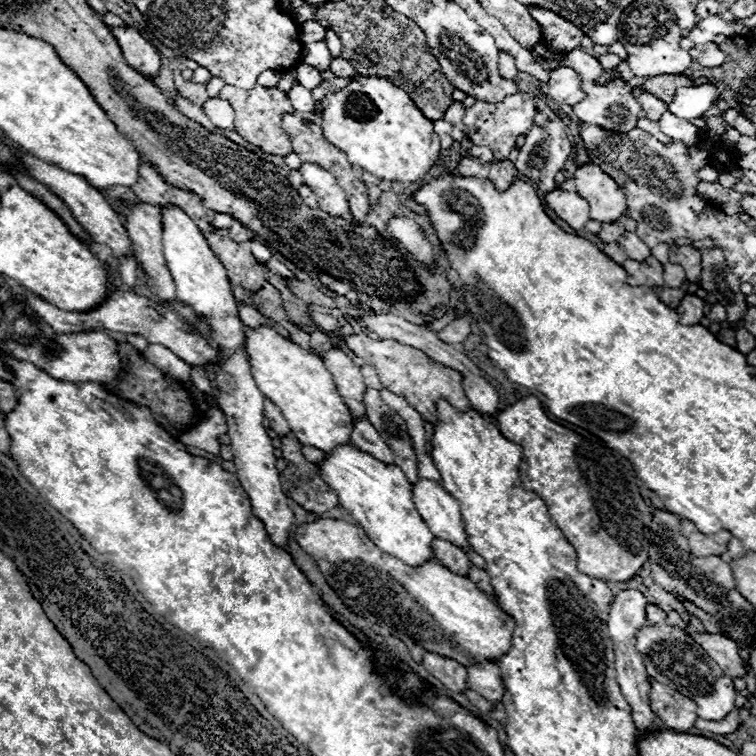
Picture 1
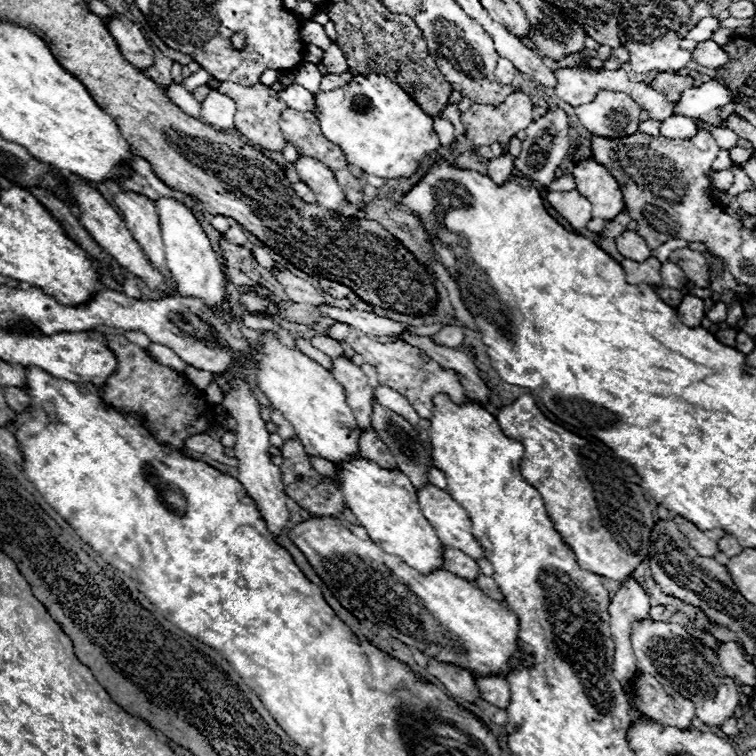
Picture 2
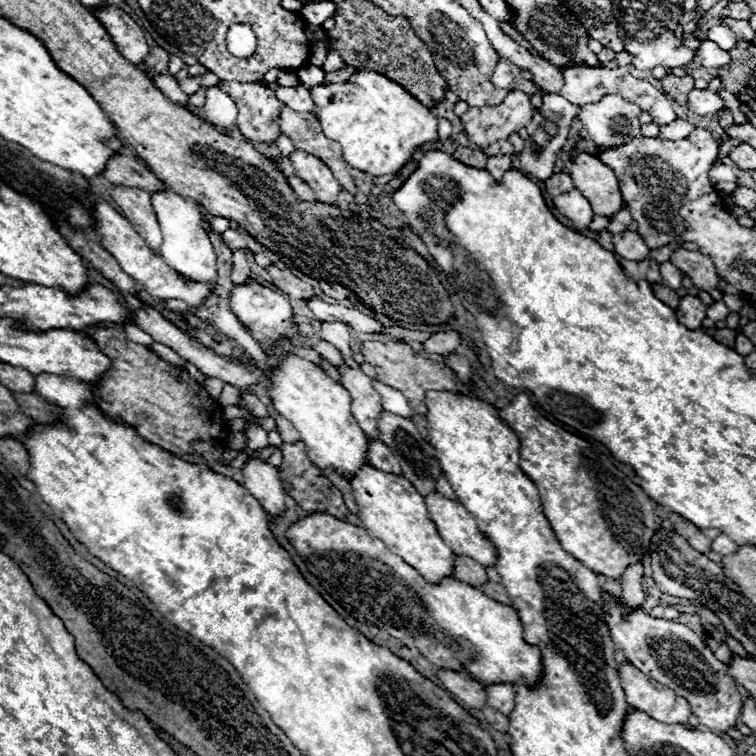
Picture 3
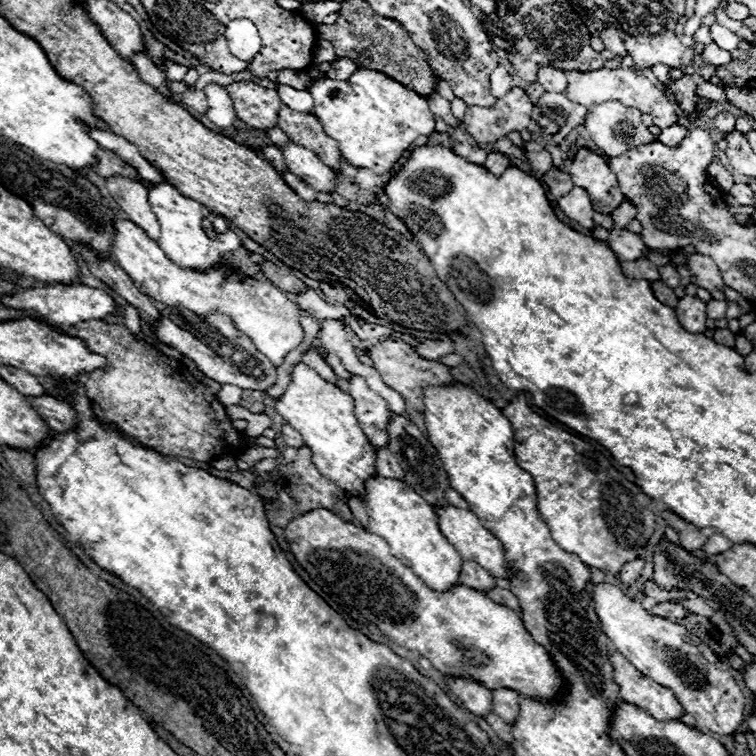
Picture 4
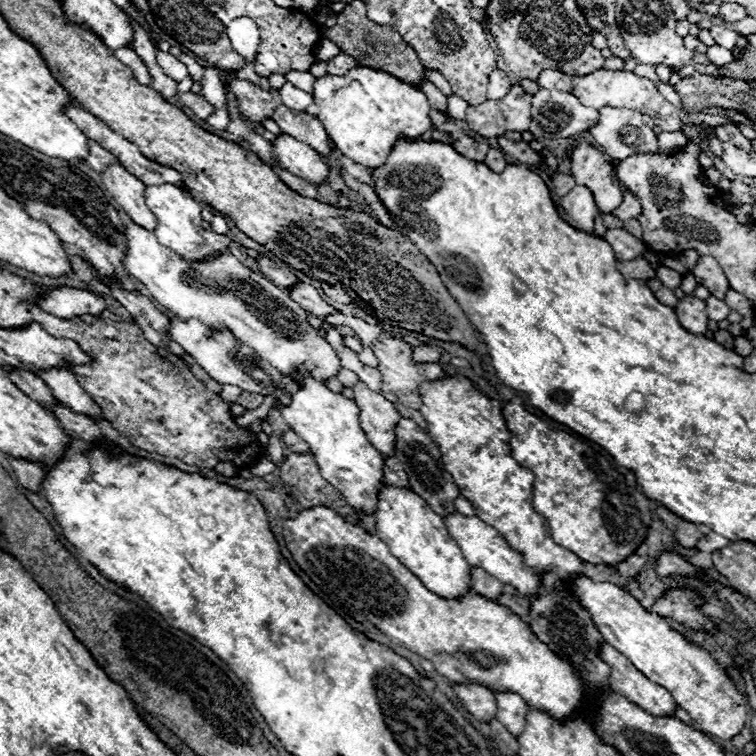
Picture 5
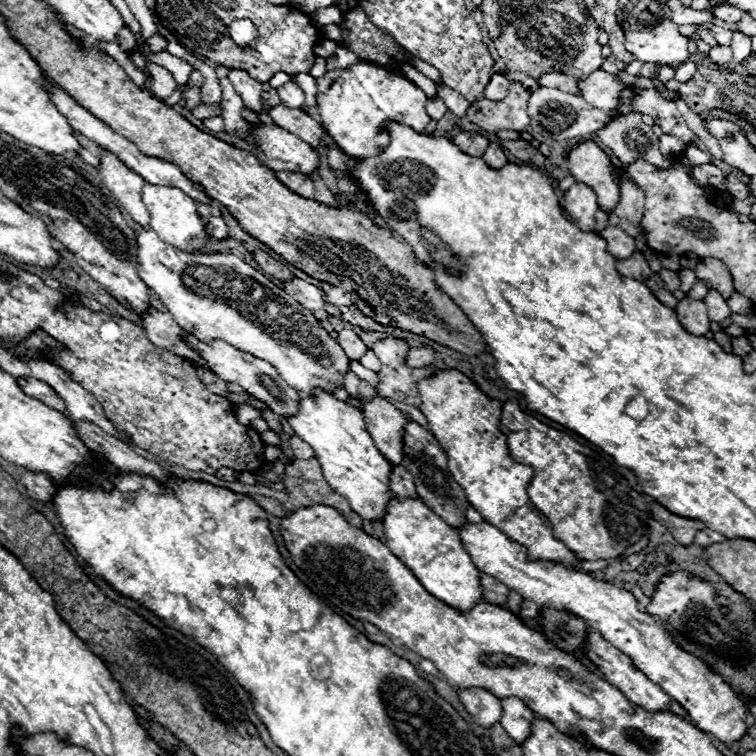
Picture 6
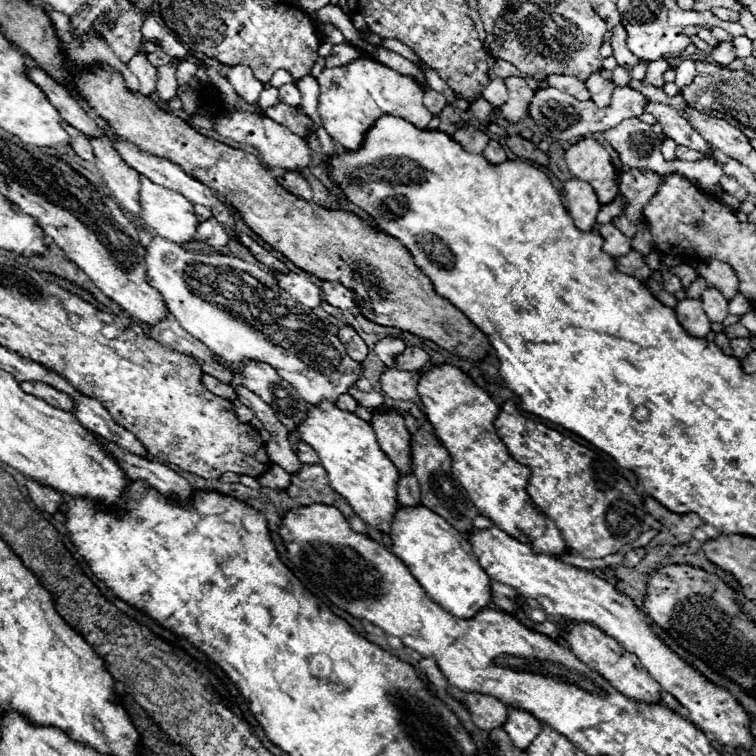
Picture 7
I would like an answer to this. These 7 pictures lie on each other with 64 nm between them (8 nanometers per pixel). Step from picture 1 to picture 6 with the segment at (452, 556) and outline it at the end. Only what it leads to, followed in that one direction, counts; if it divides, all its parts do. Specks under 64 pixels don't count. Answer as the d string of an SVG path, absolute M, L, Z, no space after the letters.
M482 574L482 588L484 588L486 602L496 604L496 606L506 606L506 602L508 602L508 592L510 592L508 586L504 586L502 582L490 578L488 574Z

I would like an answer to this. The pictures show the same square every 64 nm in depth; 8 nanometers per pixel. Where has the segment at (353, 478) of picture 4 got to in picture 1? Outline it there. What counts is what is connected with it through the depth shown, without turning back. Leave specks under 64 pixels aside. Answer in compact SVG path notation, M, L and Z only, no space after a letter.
M248 328L246 348L256 386L280 408L290 430L304 446L316 446L322 452L332 452L336 446L354 446L350 440L354 430L352 412L342 402L334 378L318 356L284 340L272 328Z

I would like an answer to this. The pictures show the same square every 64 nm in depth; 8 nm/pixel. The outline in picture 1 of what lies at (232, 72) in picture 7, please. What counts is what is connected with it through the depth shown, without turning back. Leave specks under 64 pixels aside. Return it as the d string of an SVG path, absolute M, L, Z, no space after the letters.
M224 84L224 88L220 90L220 96L226 98L232 104L232 108L236 110L236 132L246 142L250 142L274 156L286 156L288 152L292 152L290 140L288 140L286 132L282 130L282 116L286 112L292 112L286 92L282 92L278 88L264 88L260 84L256 84L256 88L252 88L252 90L242 90L242 88Z

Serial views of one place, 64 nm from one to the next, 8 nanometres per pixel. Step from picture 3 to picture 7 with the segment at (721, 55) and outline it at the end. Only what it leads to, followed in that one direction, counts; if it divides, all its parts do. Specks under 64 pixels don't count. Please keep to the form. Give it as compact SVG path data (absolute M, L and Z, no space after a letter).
M732 40L720 42L718 48L712 52L712 56L714 56L714 62L716 62L716 64L722 64L722 66L734 62L734 60L736 60L736 50L734 50L734 46L732 46Z

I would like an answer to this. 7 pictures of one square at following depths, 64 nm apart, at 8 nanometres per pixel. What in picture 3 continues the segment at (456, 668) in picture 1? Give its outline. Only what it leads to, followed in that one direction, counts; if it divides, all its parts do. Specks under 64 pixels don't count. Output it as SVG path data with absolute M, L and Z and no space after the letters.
M438 670L440 682L450 690L456 698L460 698L464 704L468 704L474 710L482 710L486 706L486 688L462 672L452 670Z

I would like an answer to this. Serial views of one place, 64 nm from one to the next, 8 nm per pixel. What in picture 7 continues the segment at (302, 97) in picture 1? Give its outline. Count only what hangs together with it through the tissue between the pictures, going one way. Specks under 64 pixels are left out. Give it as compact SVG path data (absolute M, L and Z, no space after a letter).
M294 82L280 86L278 96L280 96L280 102L284 102L288 106L300 106L300 100L302 100L302 94Z

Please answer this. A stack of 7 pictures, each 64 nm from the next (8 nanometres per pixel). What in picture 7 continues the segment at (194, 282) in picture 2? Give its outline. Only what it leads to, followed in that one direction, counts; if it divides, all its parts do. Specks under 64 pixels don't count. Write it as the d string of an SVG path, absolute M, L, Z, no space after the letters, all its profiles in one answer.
M140 176L140 212L142 220L152 226L158 236L180 246L192 240L198 226L190 200L150 182L146 176Z

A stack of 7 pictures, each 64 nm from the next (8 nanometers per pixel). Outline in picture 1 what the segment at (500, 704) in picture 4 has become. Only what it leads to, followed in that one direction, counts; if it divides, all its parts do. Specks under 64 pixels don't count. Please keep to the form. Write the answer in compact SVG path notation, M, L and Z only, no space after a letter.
M496 664L468 666L468 686L490 702L502 702L504 682Z

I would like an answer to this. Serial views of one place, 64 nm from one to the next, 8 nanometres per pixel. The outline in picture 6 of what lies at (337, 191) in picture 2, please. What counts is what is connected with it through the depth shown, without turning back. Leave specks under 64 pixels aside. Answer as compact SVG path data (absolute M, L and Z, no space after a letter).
M250 124L258 150L264 154L264 166L278 172L278 168L290 168L290 172L310 174L318 168L316 150L276 124Z

